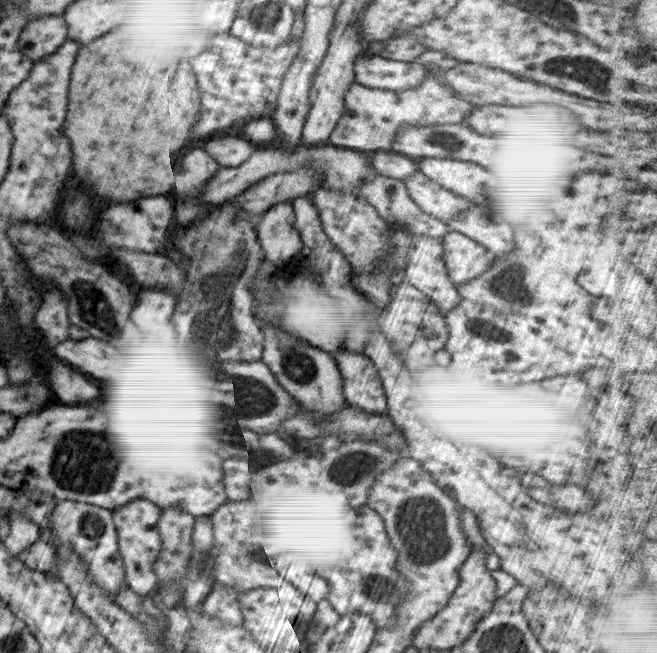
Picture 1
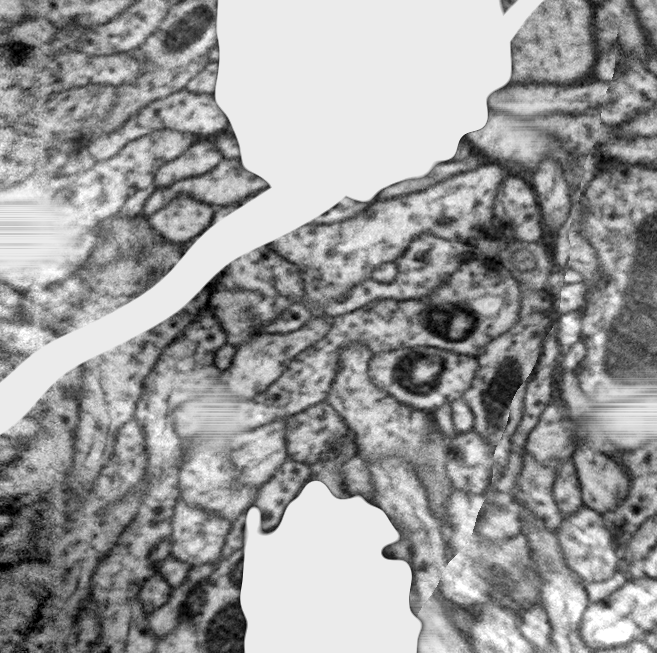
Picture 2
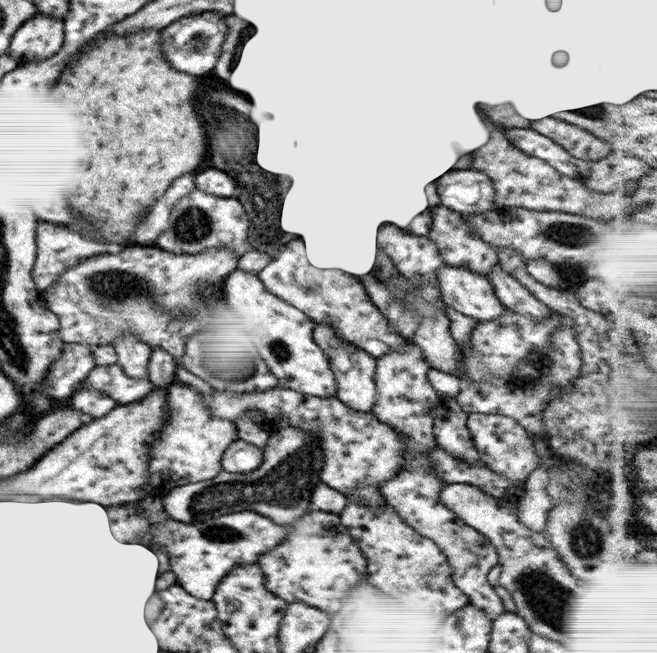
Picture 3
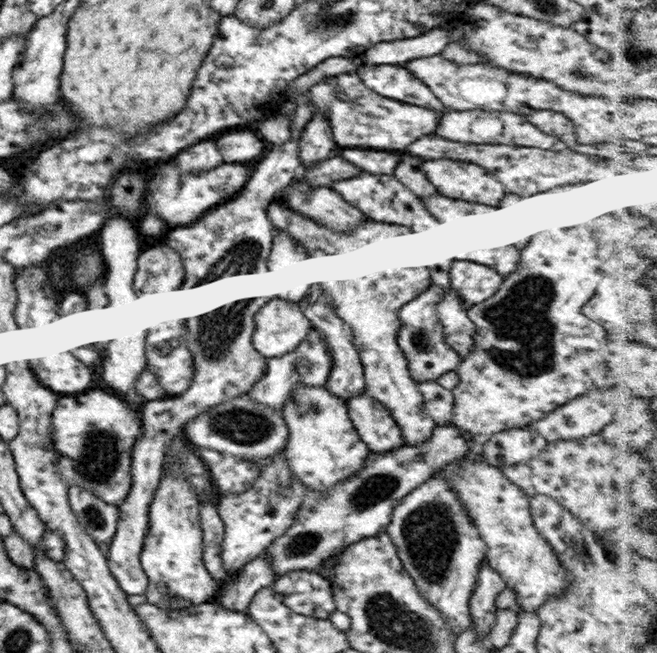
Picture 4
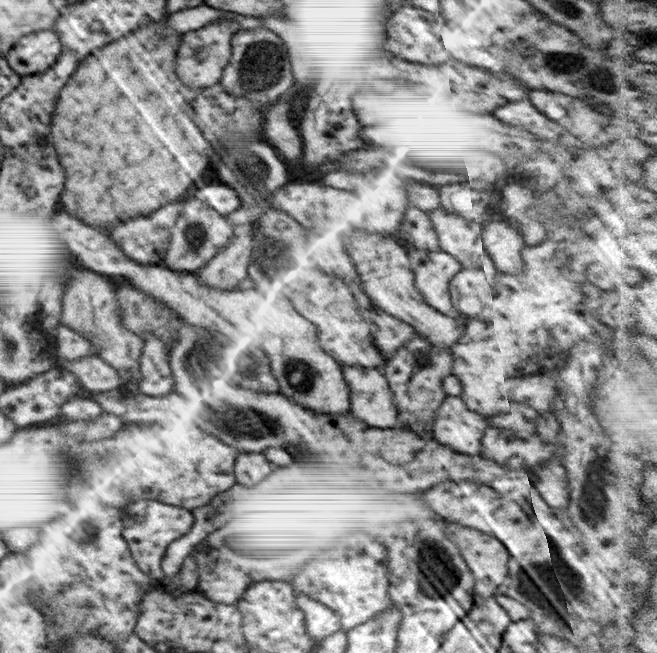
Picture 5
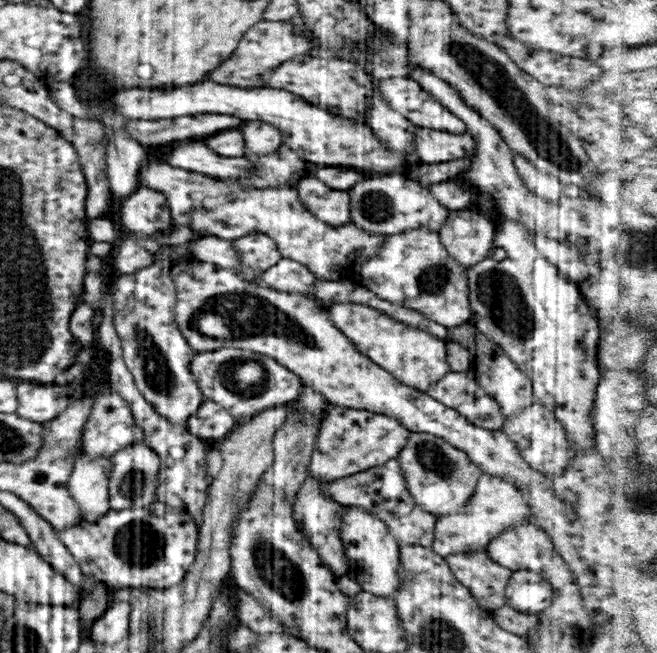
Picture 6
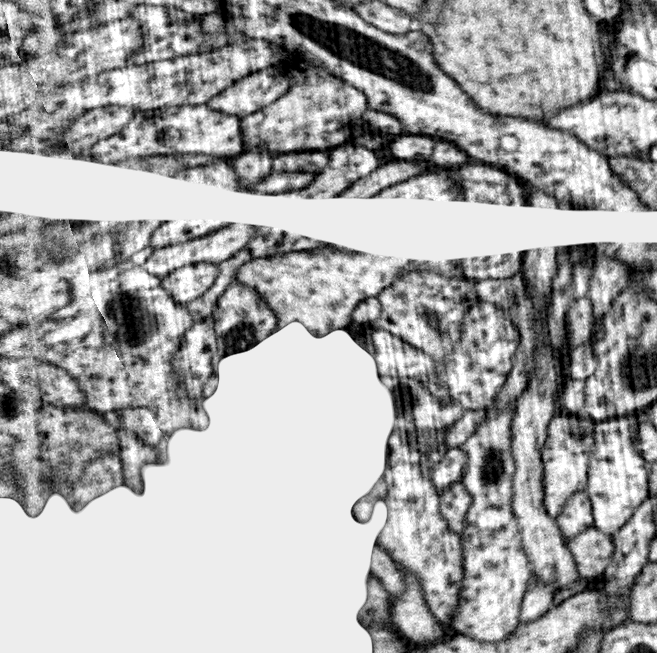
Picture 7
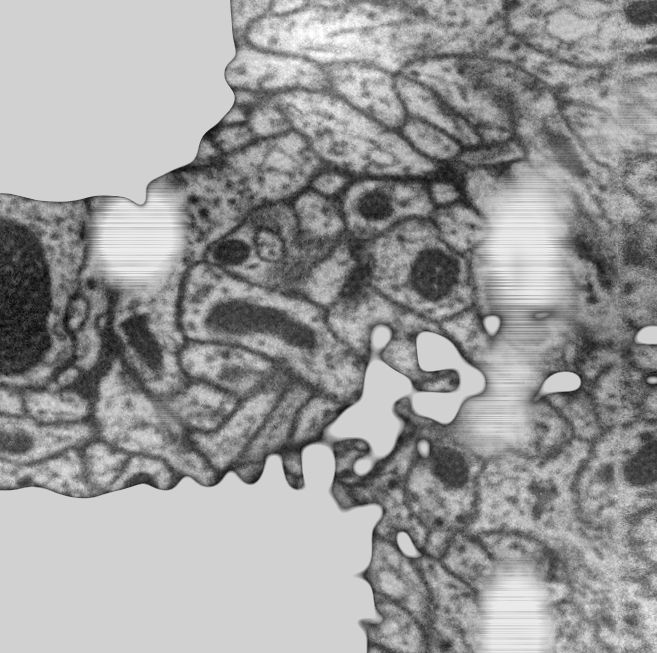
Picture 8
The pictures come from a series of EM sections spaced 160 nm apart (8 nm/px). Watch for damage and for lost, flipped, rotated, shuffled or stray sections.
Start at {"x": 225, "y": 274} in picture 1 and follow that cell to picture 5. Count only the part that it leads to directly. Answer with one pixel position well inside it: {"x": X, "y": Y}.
{"x": 206, "y": 368}

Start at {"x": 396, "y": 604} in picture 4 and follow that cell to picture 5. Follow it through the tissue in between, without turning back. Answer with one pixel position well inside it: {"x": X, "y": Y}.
{"x": 351, "y": 577}

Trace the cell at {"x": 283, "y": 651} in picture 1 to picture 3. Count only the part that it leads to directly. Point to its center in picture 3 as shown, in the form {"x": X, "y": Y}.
{"x": 250, "y": 616}

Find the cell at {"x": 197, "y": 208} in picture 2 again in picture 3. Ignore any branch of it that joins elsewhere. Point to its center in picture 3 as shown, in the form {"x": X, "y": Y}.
{"x": 468, "y": 292}

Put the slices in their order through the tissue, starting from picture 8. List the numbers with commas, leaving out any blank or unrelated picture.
8, 6, 2, 7, 4, 1, 5, 3

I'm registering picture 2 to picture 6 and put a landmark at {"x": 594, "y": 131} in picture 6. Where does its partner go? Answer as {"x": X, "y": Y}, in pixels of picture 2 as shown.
{"x": 64, "y": 107}

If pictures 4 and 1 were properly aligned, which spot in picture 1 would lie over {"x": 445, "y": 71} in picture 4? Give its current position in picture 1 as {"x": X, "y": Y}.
{"x": 445, "y": 65}

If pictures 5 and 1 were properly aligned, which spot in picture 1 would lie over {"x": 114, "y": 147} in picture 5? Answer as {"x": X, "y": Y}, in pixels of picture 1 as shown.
{"x": 120, "y": 140}

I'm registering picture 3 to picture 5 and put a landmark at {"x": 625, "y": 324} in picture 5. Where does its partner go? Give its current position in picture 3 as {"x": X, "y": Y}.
{"x": 622, "y": 347}

